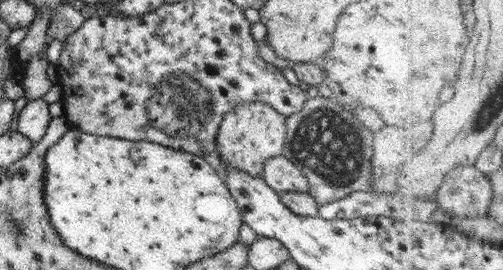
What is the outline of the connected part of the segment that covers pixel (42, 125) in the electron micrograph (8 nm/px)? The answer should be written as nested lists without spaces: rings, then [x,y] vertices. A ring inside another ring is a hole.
[[[41,98],[26,102],[26,105],[20,109],[17,115],[17,131],[28,137],[33,144],[44,136],[48,122],[50,122],[48,113],[48,103]]]

